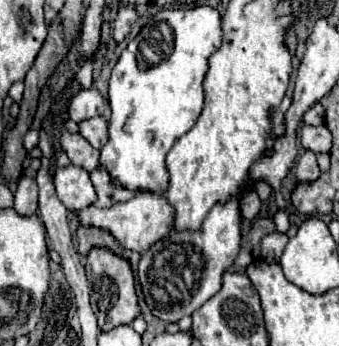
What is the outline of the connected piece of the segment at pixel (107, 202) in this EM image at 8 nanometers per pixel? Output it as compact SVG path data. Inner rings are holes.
M98 168L90 174L92 184L96 188L98 200L94 202L94 206L98 208L110 208L116 202L126 202L130 198L134 198L136 194L140 194L140 190L126 190L124 186L118 186L114 182L114 178L110 178L110 174L106 174L106 170Z

